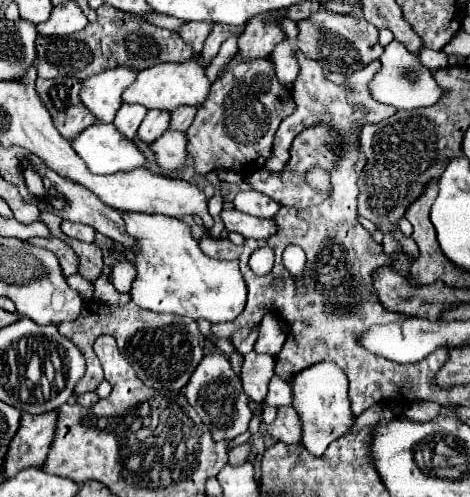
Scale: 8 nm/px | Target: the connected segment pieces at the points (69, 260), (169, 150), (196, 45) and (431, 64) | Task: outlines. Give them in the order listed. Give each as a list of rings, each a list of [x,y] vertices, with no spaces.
[[[32,239],[32,241],[36,241],[36,245],[40,245],[40,247],[46,247],[52,253],[56,253],[64,277],[70,277],[72,273],[78,271],[76,255],[72,253],[72,249],[64,241],[56,241],[56,239],[52,239],[52,241],[50,239]]]
[[[166,131],[156,143],[152,143],[154,159],[158,167],[166,171],[180,171],[186,167],[186,135]]]
[[[184,23],[182,27],[178,27],[178,35],[198,53],[204,47],[204,41],[210,34],[212,24],[208,23]]]
[[[428,48],[420,50],[420,61],[424,67],[434,71],[448,66],[448,57],[441,51],[434,51]]]

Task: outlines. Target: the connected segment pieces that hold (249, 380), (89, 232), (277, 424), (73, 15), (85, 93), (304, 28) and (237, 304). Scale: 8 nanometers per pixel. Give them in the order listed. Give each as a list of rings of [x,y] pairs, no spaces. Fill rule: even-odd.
[[[244,357],[240,371],[242,389],[252,403],[262,403],[274,375],[274,357]]]
[[[62,221],[62,231],[68,237],[74,237],[78,241],[86,241],[86,243],[94,243],[94,229],[90,225],[84,223],[72,223],[72,221]]]
[[[278,407],[276,419],[266,427],[266,431],[276,441],[294,445],[300,443],[300,421],[296,421],[296,413],[292,413],[292,407]]]
[[[68,1],[64,5],[56,5],[52,9],[52,15],[48,21],[36,25],[38,35],[42,37],[58,37],[58,35],[70,35],[76,33],[80,29],[84,29],[88,23],[88,19],[84,17],[84,13],[80,13],[80,7],[74,1]]]
[[[128,67],[108,69],[82,81],[80,101],[100,123],[112,123],[122,105],[122,93],[136,79],[136,71]]]
[[[324,9],[312,13],[308,19],[298,21],[298,49],[314,61],[320,61],[322,69],[352,75],[354,71],[366,67],[384,51],[378,43],[378,29],[368,25],[364,19],[344,17],[338,13],[326,13]]]
[[[122,213],[122,217],[126,221],[128,233],[136,235],[138,239],[136,249],[132,249],[136,257],[136,271],[138,271],[138,277],[130,291],[132,303],[136,303],[142,309],[150,309],[158,313],[176,313],[192,319],[206,317],[212,323],[234,321],[244,311],[246,285],[236,261],[216,261],[206,257],[198,247],[198,243],[194,241],[190,227],[178,219],[170,219],[164,215],[144,215],[144,213]]]

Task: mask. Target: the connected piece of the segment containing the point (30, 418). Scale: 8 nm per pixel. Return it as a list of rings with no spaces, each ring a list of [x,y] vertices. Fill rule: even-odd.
[[[22,413],[20,427],[8,445],[2,465],[2,477],[10,479],[18,471],[44,465],[56,427],[56,413],[30,415]]]

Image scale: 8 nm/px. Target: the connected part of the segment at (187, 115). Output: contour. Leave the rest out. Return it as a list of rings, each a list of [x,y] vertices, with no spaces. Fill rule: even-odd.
[[[180,107],[180,109],[174,109],[170,113],[170,129],[176,129],[176,131],[186,131],[192,121],[194,121],[194,115],[196,115],[196,109],[198,107]]]

